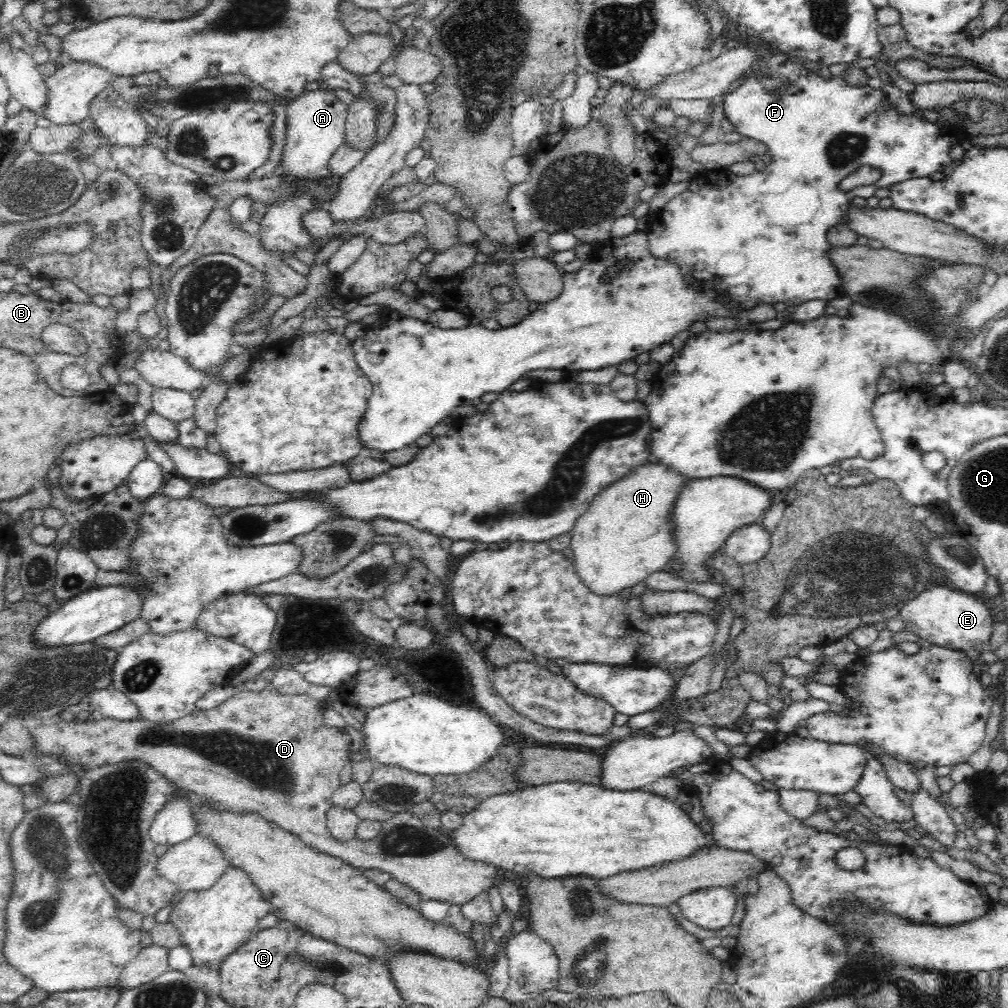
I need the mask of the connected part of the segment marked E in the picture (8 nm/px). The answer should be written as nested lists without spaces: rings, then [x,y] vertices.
[[[928,586],[900,608],[899,618],[906,631],[918,634],[920,639],[936,646],[967,653],[982,653],[989,650],[988,638],[995,622],[986,602],[982,602],[980,598],[982,596],[973,596],[944,586]]]

